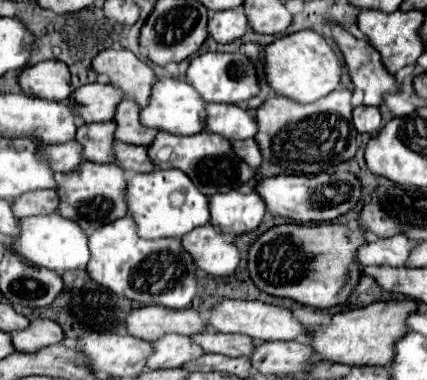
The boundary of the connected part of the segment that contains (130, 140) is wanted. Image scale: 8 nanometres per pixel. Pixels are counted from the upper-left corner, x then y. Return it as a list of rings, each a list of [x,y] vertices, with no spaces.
[[[122,99],[118,103],[114,123],[116,123],[114,139],[122,141],[122,143],[128,143],[128,145],[148,147],[158,133],[156,129],[140,125],[140,107],[136,103],[132,103],[130,99]]]

